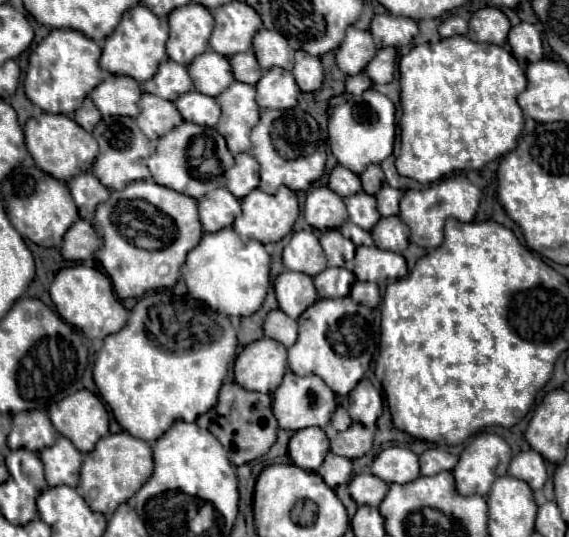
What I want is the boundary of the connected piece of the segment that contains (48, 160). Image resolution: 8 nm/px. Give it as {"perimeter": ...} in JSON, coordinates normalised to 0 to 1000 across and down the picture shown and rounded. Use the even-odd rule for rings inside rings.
{"perimeter":[[[72,210],[44,229],[44,266],[62,307],[107,337],[121,337],[125,330],[156,318],[174,285],[174,270],[160,248],[153,248],[125,218],[93,210]]]}

